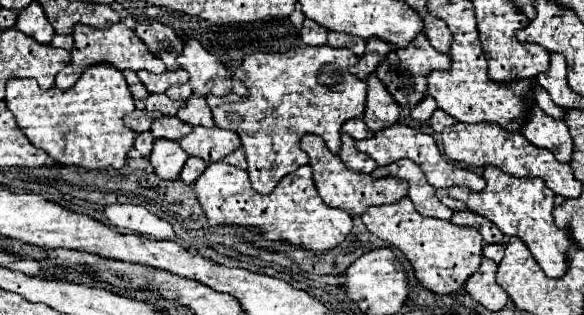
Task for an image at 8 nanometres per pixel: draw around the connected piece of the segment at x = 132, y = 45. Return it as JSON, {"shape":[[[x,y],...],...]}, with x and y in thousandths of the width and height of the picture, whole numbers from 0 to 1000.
{"shape":[[[211,70],[193,76],[190,89],[180,89],[180,95],[163,95],[163,89],[132,76],[125,89],[125,121],[128,121],[128,146],[122,159],[122,197],[98,235],[98,267],[94,273],[101,286],[118,286],[135,254],[135,241],[146,229],[146,216],[152,216],[159,203],[187,203],[200,222],[228,222],[228,229],[238,229],[238,222],[252,222],[252,229],[262,229],[262,235],[283,229],[279,190],[262,178],[248,152],[248,140],[241,140],[241,127],[231,114],[231,102],[221,95]]]}

